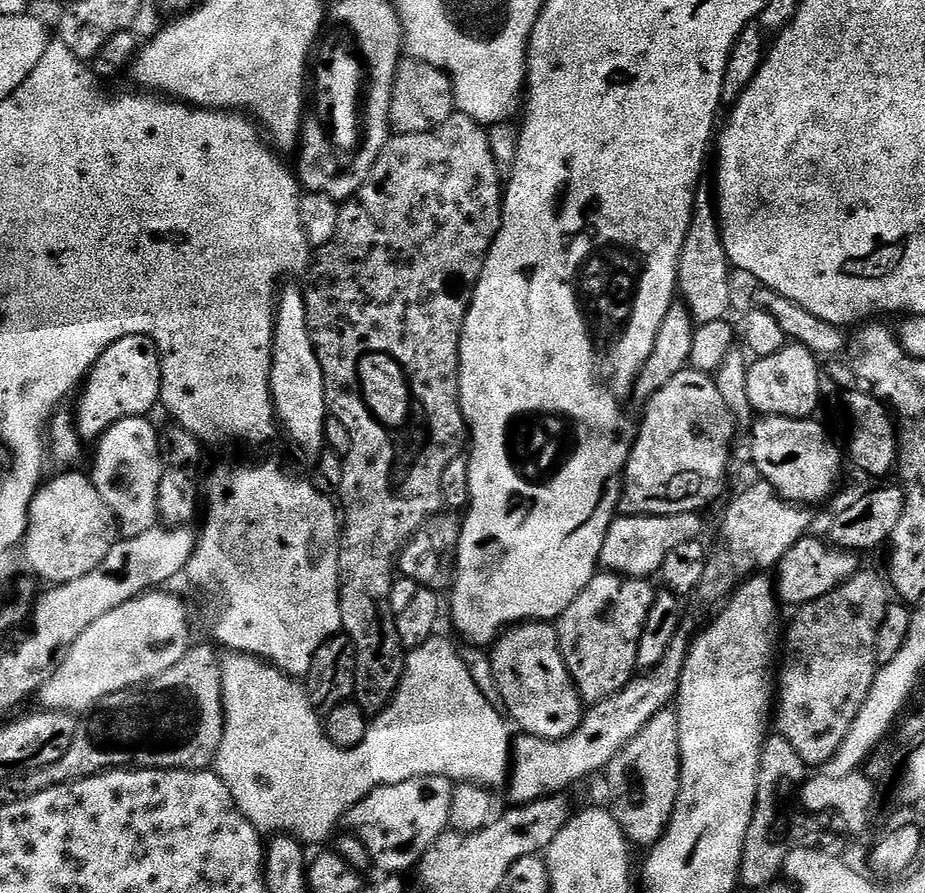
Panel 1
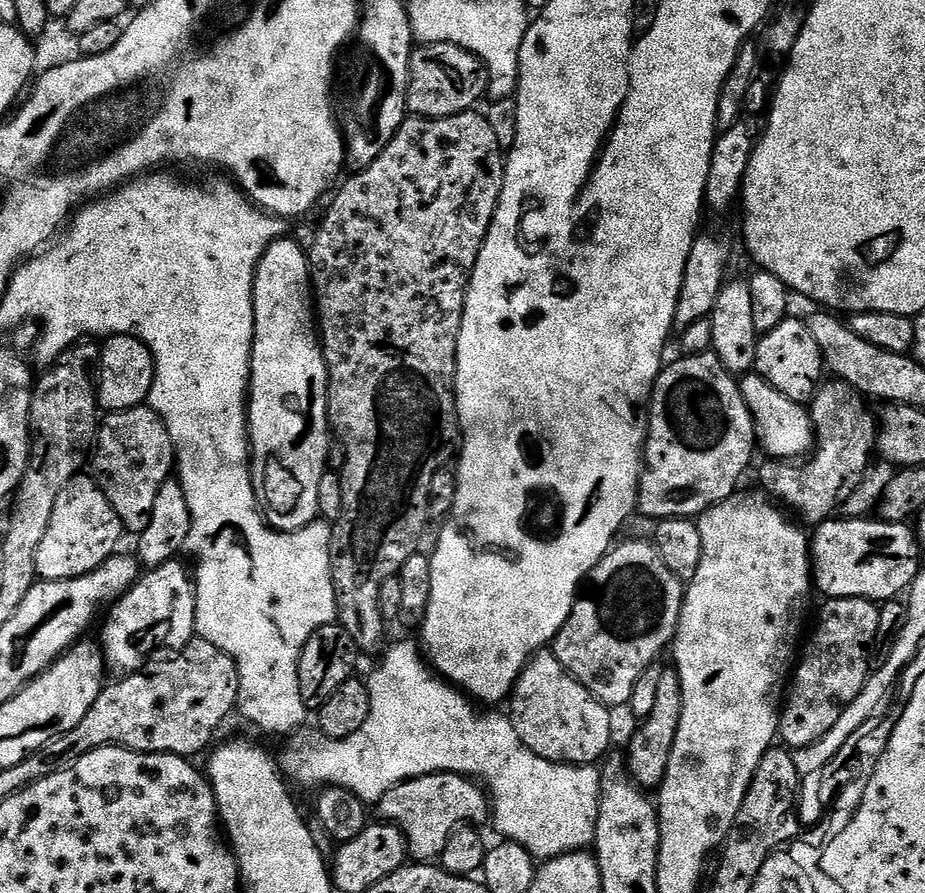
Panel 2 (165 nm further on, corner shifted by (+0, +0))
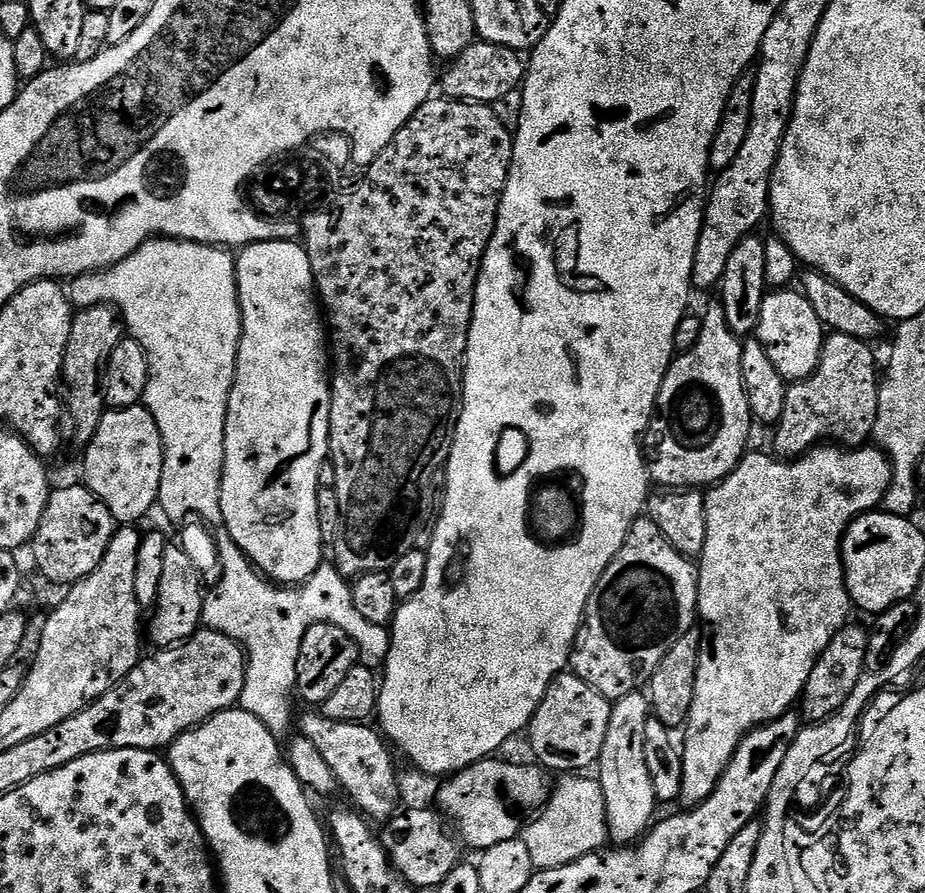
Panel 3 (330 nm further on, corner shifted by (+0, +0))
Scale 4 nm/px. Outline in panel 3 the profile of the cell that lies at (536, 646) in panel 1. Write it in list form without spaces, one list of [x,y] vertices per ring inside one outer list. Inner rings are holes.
[[[571,674],[555,676],[526,729],[532,752],[537,756],[535,759],[545,769],[553,768],[559,774],[580,774],[591,764],[593,767],[602,754],[602,742],[606,742],[606,726],[610,724],[611,713],[609,700],[582,682],[582,678]]]

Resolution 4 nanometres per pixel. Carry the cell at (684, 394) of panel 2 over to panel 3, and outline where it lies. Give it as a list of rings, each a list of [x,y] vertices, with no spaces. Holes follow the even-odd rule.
[[[712,302],[708,308],[708,313],[703,314],[701,319],[701,333],[698,334],[698,340],[694,342],[694,346],[687,352],[681,352],[673,359],[668,366],[668,373],[664,376],[664,381],[660,387],[660,393],[656,396],[656,411],[654,419],[650,425],[651,431],[656,431],[657,440],[646,448],[646,467],[648,470],[648,479],[653,485],[661,484],[664,490],[704,490],[714,484],[719,484],[738,466],[738,462],[746,455],[748,444],[748,427],[754,424],[752,412],[748,409],[748,399],[744,393],[744,383],[740,378],[740,350],[741,341],[733,335],[728,329],[725,322],[724,309],[719,303]]]

